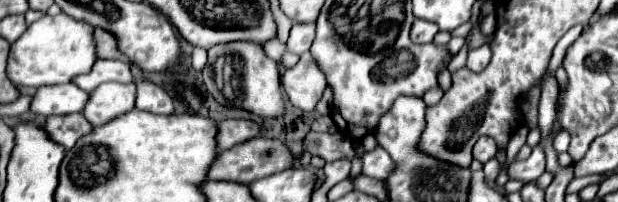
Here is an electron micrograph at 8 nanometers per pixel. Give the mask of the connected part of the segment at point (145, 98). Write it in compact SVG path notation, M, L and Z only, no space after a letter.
M132 66L132 76L138 86L138 96L136 96L138 110L152 112L152 114L172 114L174 112L174 104L168 92L160 88L158 84L154 84L152 80L148 80L144 70L140 70L138 66Z

